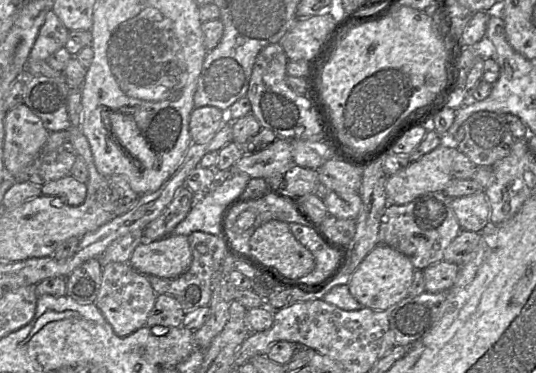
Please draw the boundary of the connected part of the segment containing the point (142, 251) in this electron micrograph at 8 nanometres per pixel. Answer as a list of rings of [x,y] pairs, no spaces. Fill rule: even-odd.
[[[170,234],[154,241],[143,241],[132,252],[129,264],[144,275],[176,278],[185,273],[192,253],[185,235]]]

